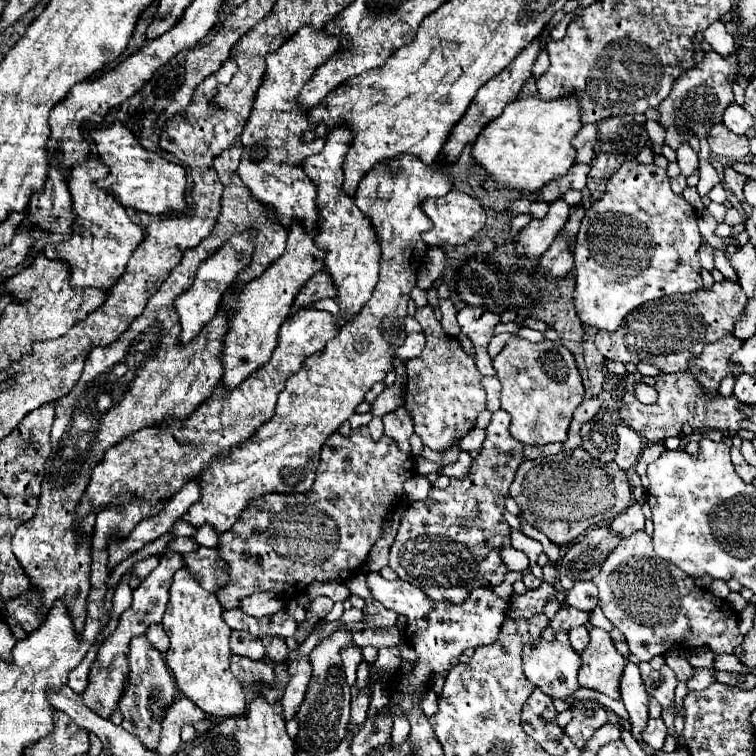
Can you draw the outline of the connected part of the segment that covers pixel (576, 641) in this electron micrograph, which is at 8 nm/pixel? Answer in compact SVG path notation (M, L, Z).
M579 626L573 632L569 632L569 640L571 640L571 646L577 652L583 652L587 648L587 644L589 644L589 632L587 632L587 628Z

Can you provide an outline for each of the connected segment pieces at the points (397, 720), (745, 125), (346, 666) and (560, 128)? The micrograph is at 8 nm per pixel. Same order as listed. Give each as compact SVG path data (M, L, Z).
M395 717L393 719L393 727L391 732L391 738L393 743L393 748L401 746L410 733L410 726L406 718Z
M737 102L729 104L723 112L723 124L735 132L735 134L745 134L751 126L753 126L753 120L751 116L743 110L743 106L739 106Z
M345 648L345 650L341 652L341 656L343 656L343 670L345 670L345 676L347 676L347 684L353 688L353 686L355 686L357 666L359 666L359 662L363 660L361 648Z
M575 92L545 100L541 96L527 96L505 106L501 116L491 120L473 144L473 158L507 188L537 192L543 184L567 174L575 164L573 138L581 130L579 98Z

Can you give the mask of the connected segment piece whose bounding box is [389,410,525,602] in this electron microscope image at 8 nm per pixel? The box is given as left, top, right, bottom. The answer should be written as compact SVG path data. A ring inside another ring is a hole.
M497 410L487 426L481 456L471 466L471 478L451 478L447 488L433 488L425 500L409 504L395 542L389 566L405 582L415 584L433 600L463 602L471 588L499 586L509 572L501 550L511 546L511 526L505 522L505 500L515 472L525 460L523 444L509 434L511 416Z

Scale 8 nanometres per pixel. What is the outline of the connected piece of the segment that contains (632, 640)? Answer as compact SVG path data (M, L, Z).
M643 530L619 542L615 552L611 552L611 556L603 562L603 568L593 582L599 588L599 606L605 618L611 620L613 626L625 634L629 652L643 662L649 662L651 658L663 656L671 650L689 652L691 648L701 646L711 648L715 654L733 654L733 650L743 644L743 634L739 632L739 620L729 602L713 596L709 590L695 586L693 578L683 574L673 564L655 558L651 538Z

